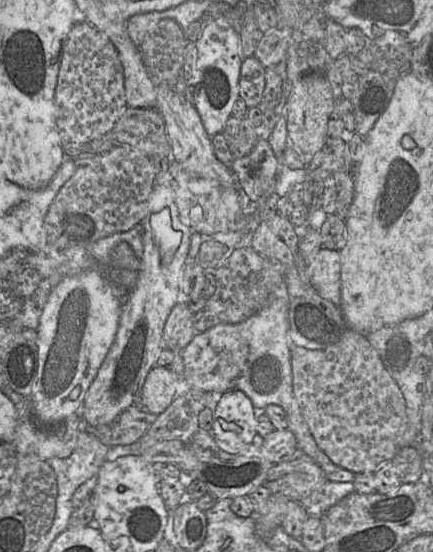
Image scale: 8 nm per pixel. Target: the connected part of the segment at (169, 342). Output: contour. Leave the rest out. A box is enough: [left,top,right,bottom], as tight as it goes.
[163,301,194,352]

